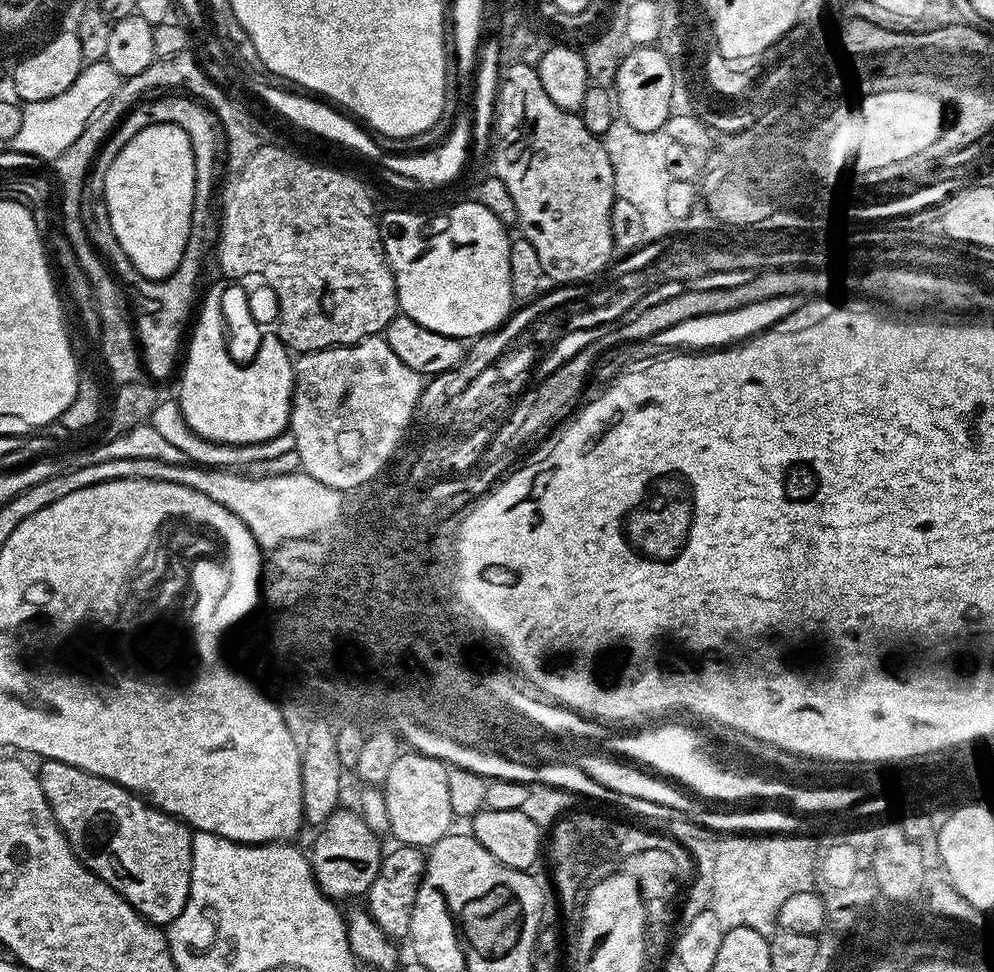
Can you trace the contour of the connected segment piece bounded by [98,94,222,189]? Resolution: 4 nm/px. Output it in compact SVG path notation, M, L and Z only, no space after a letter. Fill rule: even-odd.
M160 94L155 98L145 99L143 102L137 104L136 107L116 125L116 129L113 130L108 141L100 147L98 155L101 156L106 163L111 164L112 159L122 150L122 146L126 142L130 142L130 138L134 134L146 130L146 126L150 126L151 124L176 124L182 130L186 130L186 134L192 143L196 160L208 160L208 184L213 189L217 187L218 154L220 148L222 152L222 140L218 135L218 124L214 119L213 113L209 111L199 99L193 98L188 94ZM216 132L218 137L216 137Z

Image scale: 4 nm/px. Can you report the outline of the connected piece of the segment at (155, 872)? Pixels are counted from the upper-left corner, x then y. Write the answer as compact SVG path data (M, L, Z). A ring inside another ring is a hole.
M45 759L41 764L44 765L38 768L38 775L42 794L46 794L46 802L62 834L72 845L74 854L92 873L102 878L102 882L106 882L118 895L126 898L129 906L145 920L157 926L171 924L174 918L178 918L178 914L182 914L190 894L192 832L188 825L183 820L160 811L147 799L112 780L95 776L66 762Z

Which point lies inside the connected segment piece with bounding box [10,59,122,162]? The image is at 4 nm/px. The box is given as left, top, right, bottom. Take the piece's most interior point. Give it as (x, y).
(48, 126)

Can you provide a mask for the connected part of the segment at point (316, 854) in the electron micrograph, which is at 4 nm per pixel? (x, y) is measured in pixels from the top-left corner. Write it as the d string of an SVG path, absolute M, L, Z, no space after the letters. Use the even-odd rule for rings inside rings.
M337 810L325 824L319 825L316 841L310 851L310 867L315 875L316 883L325 897L360 896L367 893L368 887L380 869L382 851L381 837L367 826L361 813Z

